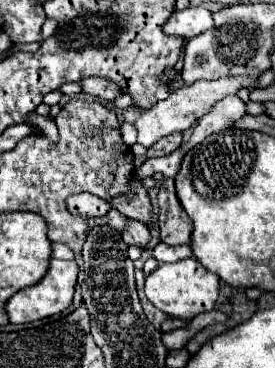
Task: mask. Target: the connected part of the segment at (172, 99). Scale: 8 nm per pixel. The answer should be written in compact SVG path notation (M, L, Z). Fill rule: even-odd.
M222 77L222 79L216 79L216 81L198 81L198 83L192 83L192 85L184 85L180 89L174 89L168 95L168 99L158 101L154 107L150 107L148 111L144 111L138 117L138 121L136 121L138 143L144 145L144 147L152 147L164 135L170 135L170 133L176 133L176 131L186 131L200 117L210 113L210 109L220 99L224 99L226 95L236 95L240 89L254 89L254 85L256 85L254 77Z

